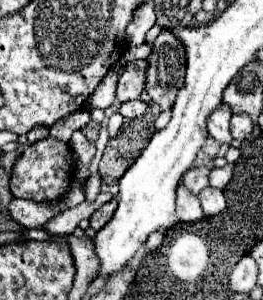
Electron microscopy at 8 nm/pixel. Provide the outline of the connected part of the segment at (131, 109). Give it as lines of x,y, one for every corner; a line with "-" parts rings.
132,100
132,102
124,102
118,110
124,118
138,118
146,112
146,104
142,100

